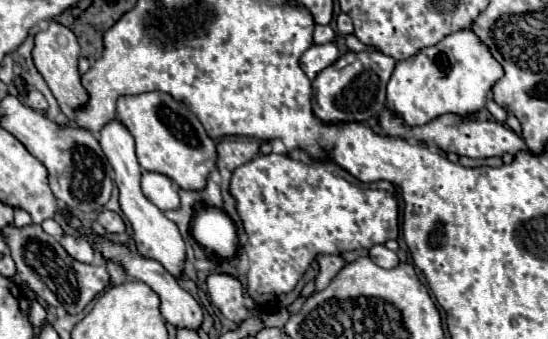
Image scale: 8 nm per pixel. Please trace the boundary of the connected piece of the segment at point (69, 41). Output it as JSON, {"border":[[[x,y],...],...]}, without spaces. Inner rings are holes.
{"border":[[[49,21],[47,29],[41,29],[35,33],[35,47],[33,47],[33,63],[45,83],[49,85],[51,93],[55,95],[57,103],[61,107],[77,109],[87,101],[87,93],[81,85],[81,75],[77,71],[77,59],[79,59],[79,43],[73,35],[73,31],[57,21]]]}

